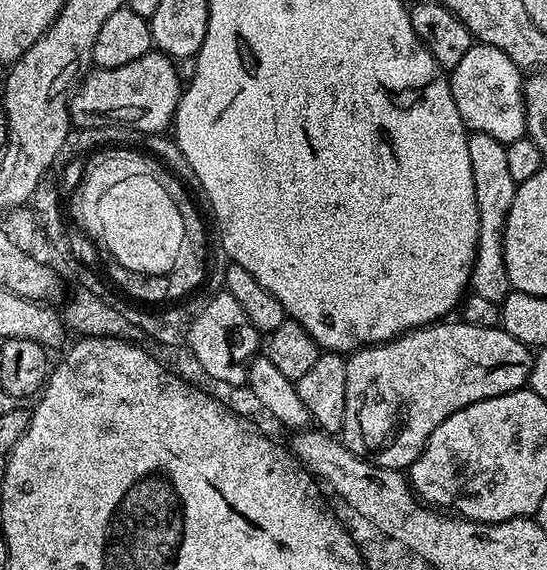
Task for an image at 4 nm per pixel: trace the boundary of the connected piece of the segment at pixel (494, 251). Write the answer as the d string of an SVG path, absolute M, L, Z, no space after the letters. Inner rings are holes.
M470 133L466 138L466 142L468 143L468 159L472 159L472 183L476 187L476 207L478 208L478 246L474 256L474 266L470 272L469 292L480 299L488 299L489 301L500 303L512 292L508 271L504 263L504 243L502 240L504 239L506 216L512 207L516 182L514 182L511 173L508 171L508 151L506 146L496 139L492 139L492 135L484 135L483 133Z

